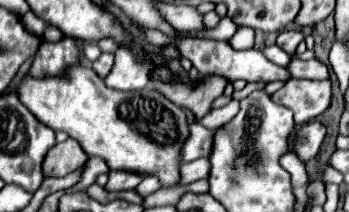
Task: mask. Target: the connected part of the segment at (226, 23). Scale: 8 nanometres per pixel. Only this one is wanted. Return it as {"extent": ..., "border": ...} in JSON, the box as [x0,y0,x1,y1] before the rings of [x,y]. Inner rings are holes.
{"extent":[189,16,241,40],"border":[[[225,16],[213,30],[207,32],[189,32],[191,36],[205,36],[205,38],[213,38],[213,40],[229,40],[241,26],[237,22],[233,22],[229,16]]]}

